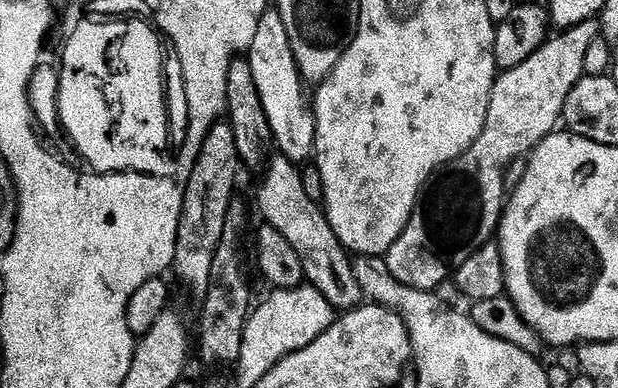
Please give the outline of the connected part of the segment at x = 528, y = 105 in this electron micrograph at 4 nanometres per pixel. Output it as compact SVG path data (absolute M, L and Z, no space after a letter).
M594 18L565 27L555 38L547 37L542 46L532 52L522 64L517 64L510 70L502 70L495 77L488 116L484 120L480 136L476 136L476 140L463 154L434 171L434 175L423 184L404 232L384 255L390 274L396 276L400 284L417 290L437 291L437 286L445 278L447 281L458 266L464 264L468 256L472 256L472 252L476 252L485 242L495 237L498 219L502 217L504 199L508 194L508 164L512 164L512 160L517 158L526 158L549 134L559 129L564 100L568 100L568 92L572 92L572 88L576 88L578 81L585 75L584 58L592 40L599 36L600 26Z

